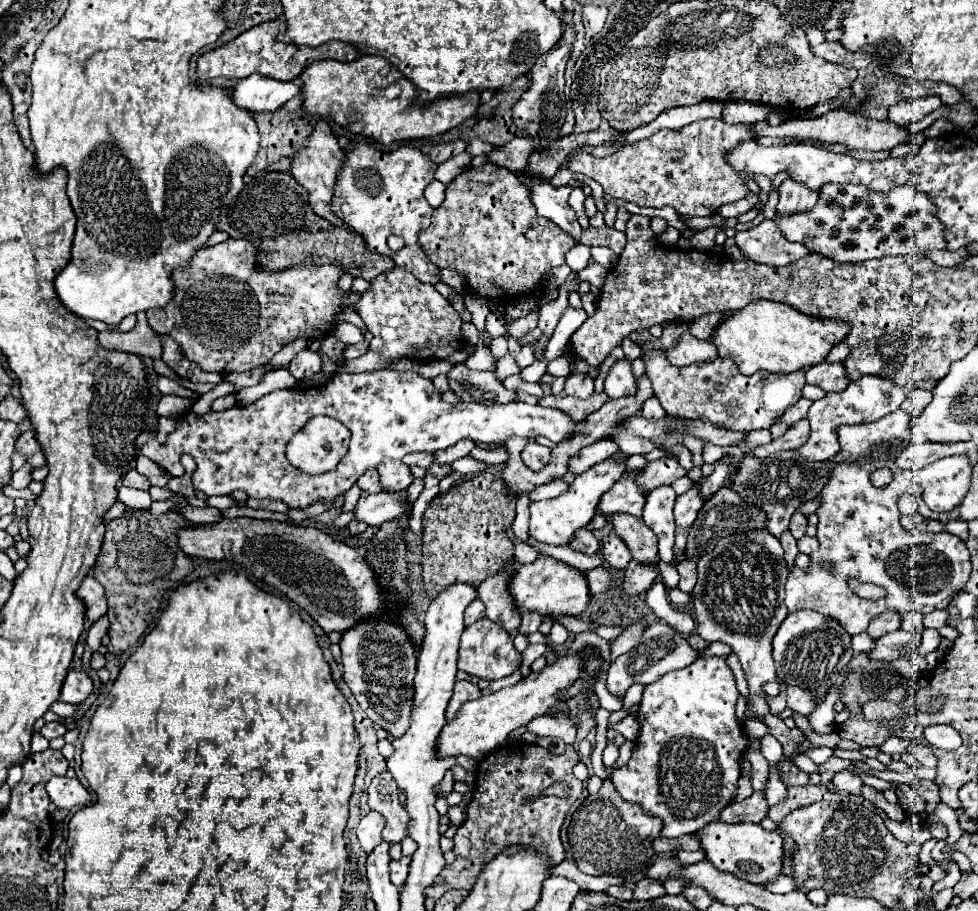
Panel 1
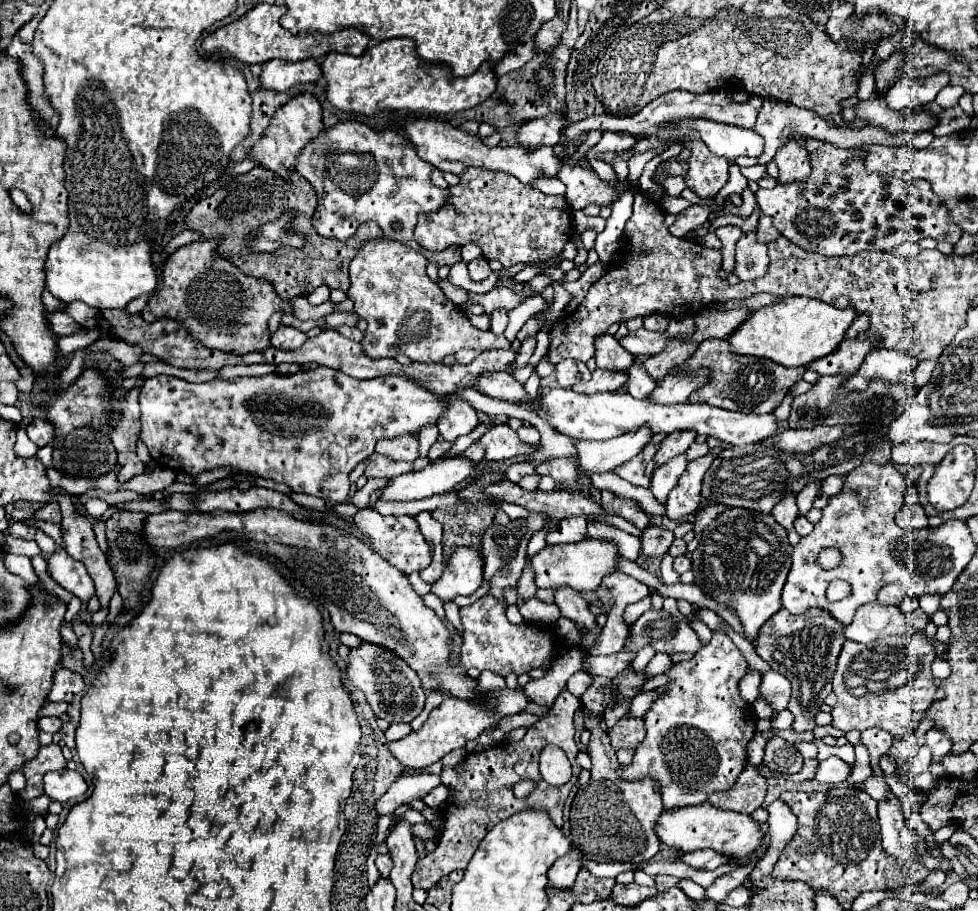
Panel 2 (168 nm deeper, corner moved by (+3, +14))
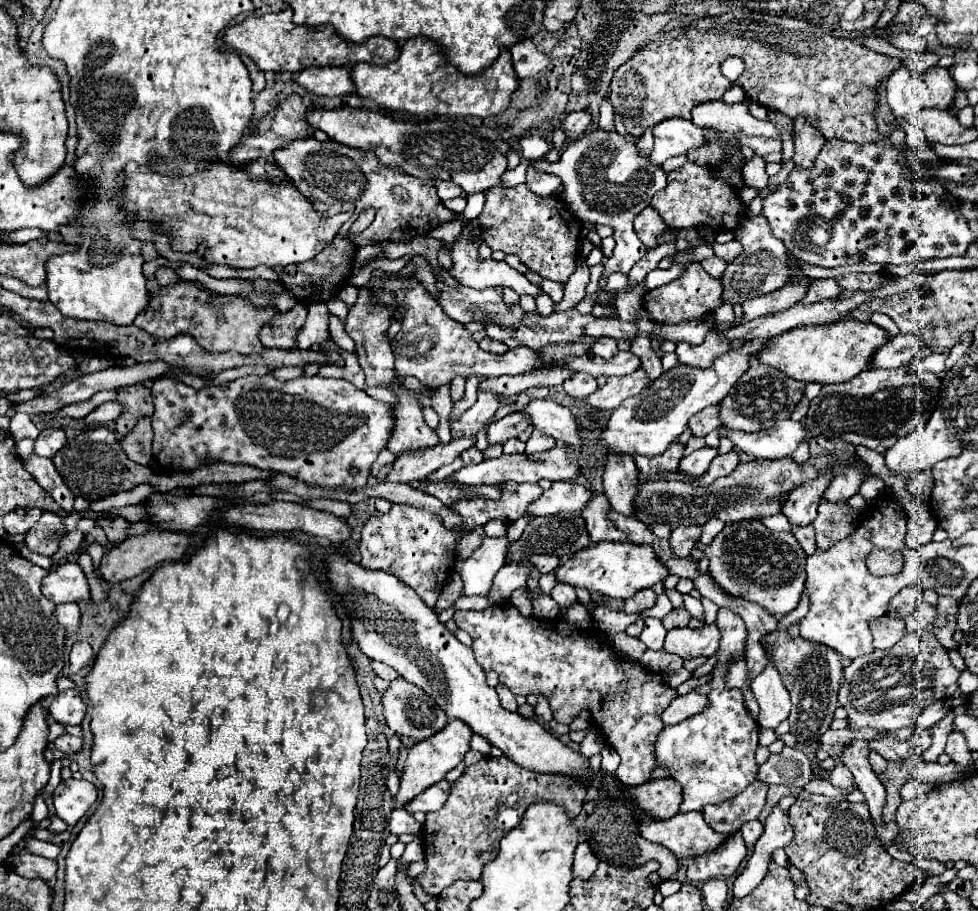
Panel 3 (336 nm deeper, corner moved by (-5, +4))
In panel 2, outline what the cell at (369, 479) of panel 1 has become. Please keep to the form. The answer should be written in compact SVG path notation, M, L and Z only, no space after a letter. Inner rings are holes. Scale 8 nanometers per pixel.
M375 452L369 458L365 476L367 478L395 478L395 476L405 474L405 472L411 472L411 462L399 462L399 460L393 460L389 456Z

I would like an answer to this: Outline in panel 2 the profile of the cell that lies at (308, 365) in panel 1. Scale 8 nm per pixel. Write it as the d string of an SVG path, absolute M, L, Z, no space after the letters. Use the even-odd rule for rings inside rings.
M279 324L277 332L271 334L271 346L275 348L281 348L281 350L295 350L299 346L303 346L303 342L307 340L307 336L293 328L293 326L285 326L285 324Z

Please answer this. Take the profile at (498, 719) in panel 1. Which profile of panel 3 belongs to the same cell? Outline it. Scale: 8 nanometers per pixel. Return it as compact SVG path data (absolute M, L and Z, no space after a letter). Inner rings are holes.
M449 720L447 728L443 728L443 732L435 732L435 736L415 742L413 748L409 750L409 756L407 756L407 762L405 762L405 768L401 774L401 788L399 788L399 794L395 796L397 808L403 808L407 804L407 800L413 800L425 788L443 780L451 768L455 768L459 762L463 762L463 756L471 750L471 736L473 736L473 732L467 728L467 724L463 724L461 720Z

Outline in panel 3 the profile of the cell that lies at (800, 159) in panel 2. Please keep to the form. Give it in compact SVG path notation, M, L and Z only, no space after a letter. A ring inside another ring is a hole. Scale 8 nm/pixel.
M797 118L795 120L795 156L793 162L797 168L811 168L811 164L815 164L815 158L819 156L825 140L821 136L821 132L809 124L805 118Z

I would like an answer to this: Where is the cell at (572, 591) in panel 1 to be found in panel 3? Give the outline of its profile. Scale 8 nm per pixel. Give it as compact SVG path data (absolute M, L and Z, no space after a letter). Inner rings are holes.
M597 542L583 552L575 552L567 562L553 570L557 582L585 588L589 592L599 592L609 598L629 598L641 588L649 588L669 576L667 568L657 560L651 546L641 546L633 542Z

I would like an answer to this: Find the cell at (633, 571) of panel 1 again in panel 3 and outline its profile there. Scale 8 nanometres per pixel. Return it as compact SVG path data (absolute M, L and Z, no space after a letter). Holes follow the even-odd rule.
M679 526L671 532L671 552L677 558L687 558L695 546L695 540L699 540L701 526Z

